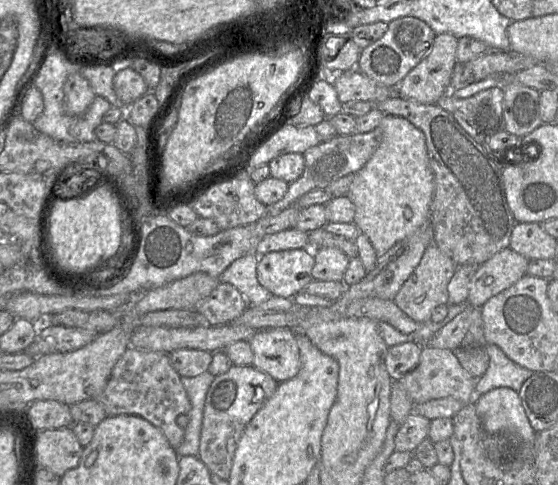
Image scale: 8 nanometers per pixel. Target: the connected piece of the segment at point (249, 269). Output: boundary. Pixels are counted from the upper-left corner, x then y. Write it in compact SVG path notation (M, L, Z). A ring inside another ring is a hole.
M256 253L246 254L231 263L219 277L220 282L237 288L249 305L259 305L273 296L257 279L258 262Z

